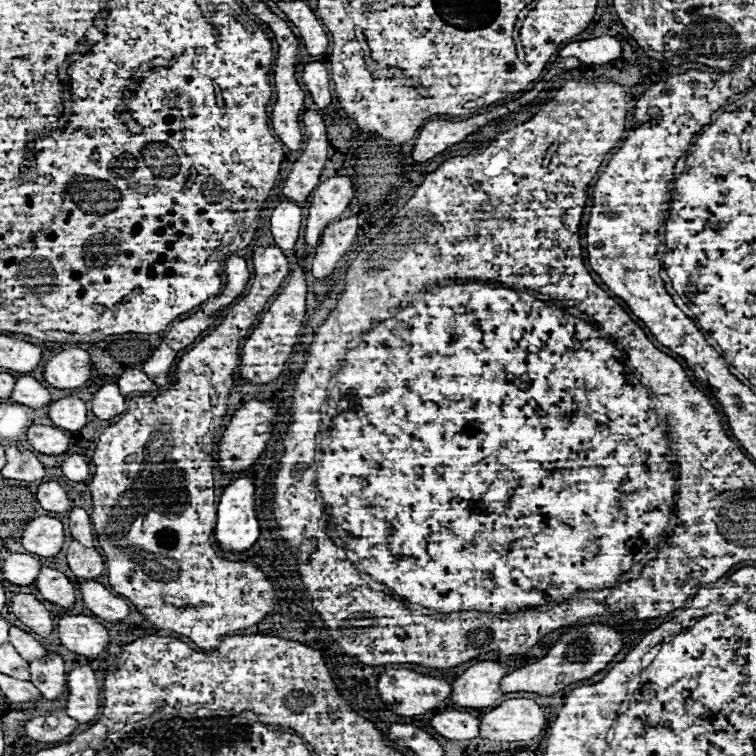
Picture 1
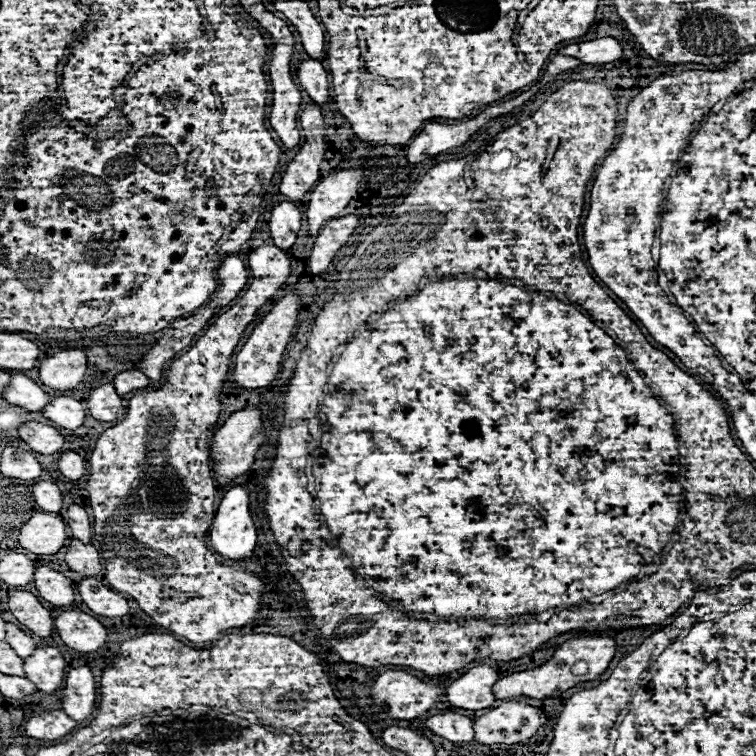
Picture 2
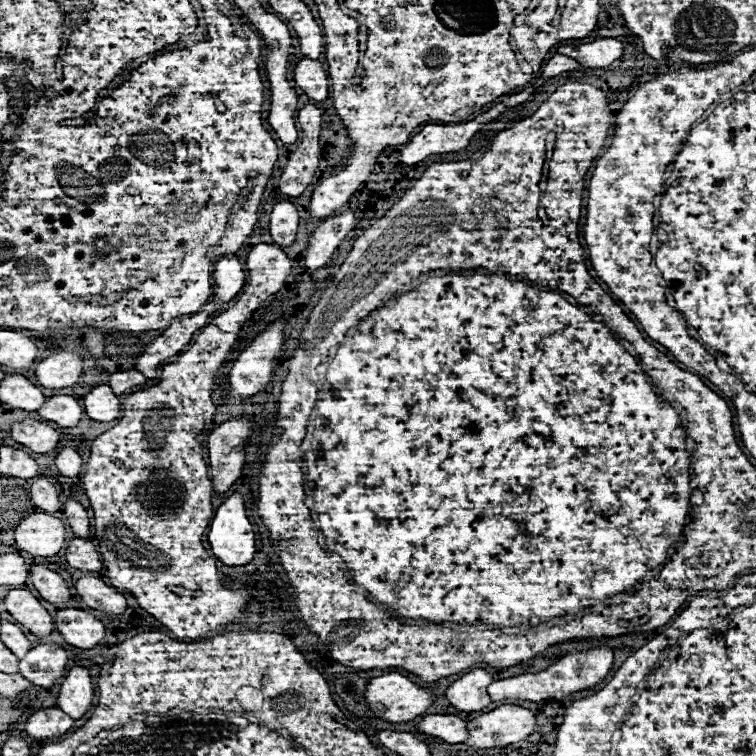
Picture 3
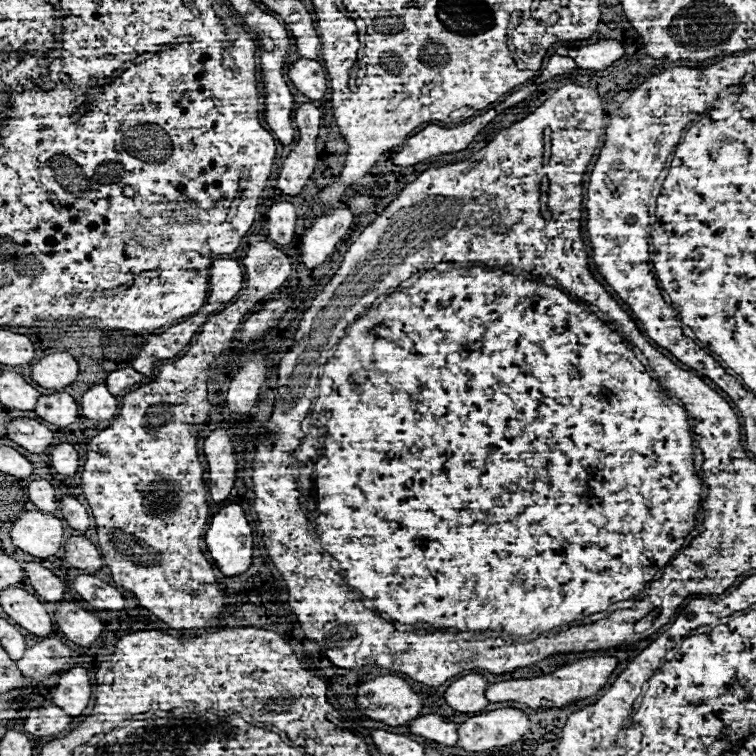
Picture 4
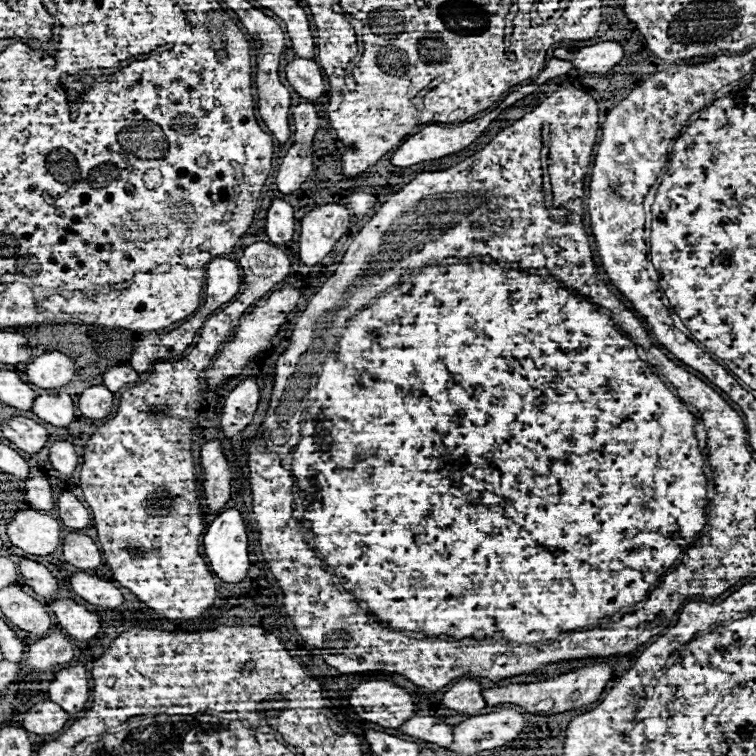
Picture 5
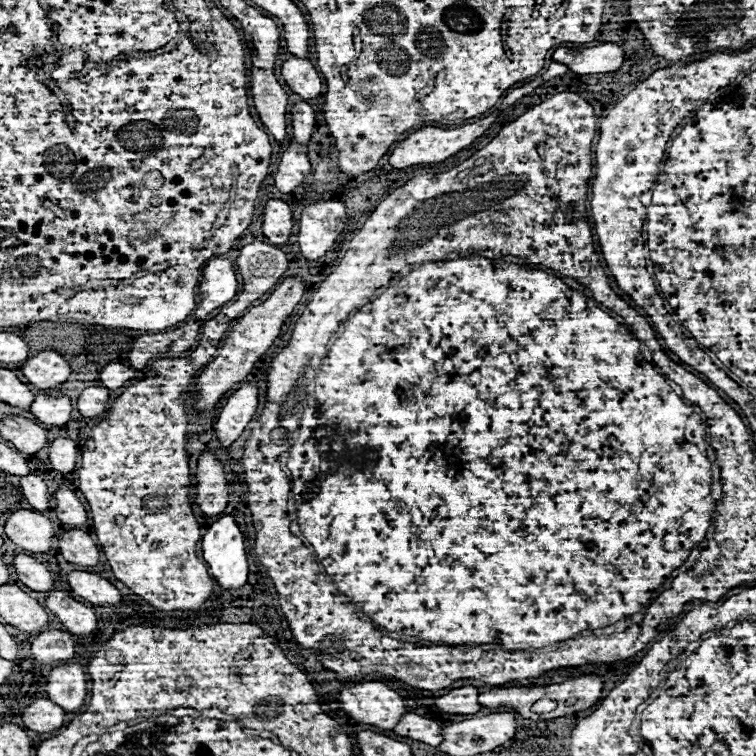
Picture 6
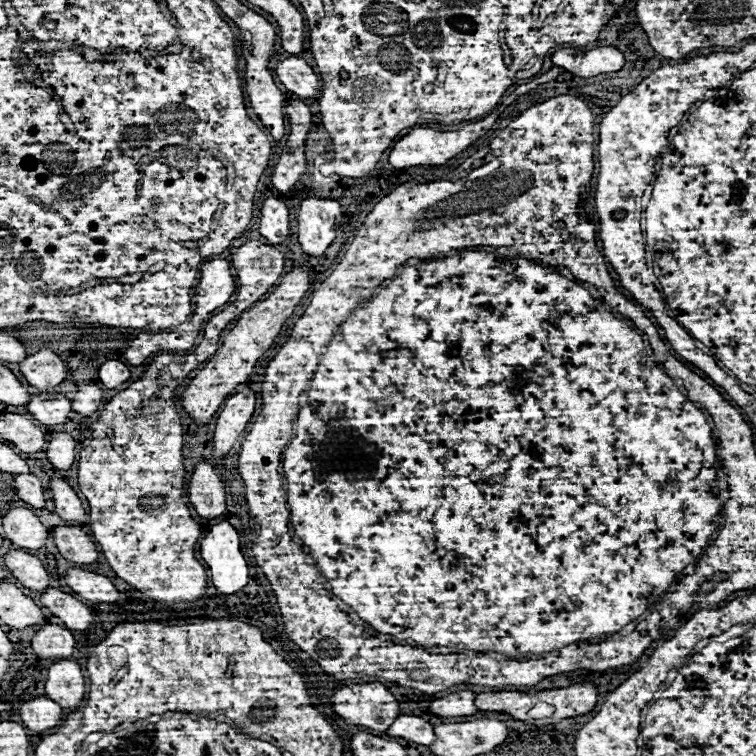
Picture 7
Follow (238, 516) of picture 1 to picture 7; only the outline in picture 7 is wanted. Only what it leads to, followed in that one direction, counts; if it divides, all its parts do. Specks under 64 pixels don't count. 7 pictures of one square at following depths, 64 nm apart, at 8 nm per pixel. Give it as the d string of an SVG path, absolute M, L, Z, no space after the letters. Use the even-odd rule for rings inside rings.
M220 522L208 530L200 548L218 594L230 596L242 592L248 584L248 564L240 552L236 530L228 522Z

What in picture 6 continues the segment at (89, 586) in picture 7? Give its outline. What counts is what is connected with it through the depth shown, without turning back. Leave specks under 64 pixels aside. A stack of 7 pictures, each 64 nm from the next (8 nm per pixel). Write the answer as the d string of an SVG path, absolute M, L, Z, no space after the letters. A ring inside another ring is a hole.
M74 570L68 574L68 584L78 596L92 604L118 604L122 600L118 588L114 588L106 578L92 572Z

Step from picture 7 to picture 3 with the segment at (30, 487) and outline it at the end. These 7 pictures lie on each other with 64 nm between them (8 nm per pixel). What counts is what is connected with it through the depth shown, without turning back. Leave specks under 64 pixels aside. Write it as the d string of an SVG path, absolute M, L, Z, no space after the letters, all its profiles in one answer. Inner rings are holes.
M36 478L32 482L32 500L38 508L46 510L46 512L58 512L60 506L58 506L58 492L54 488L54 484L50 484L46 478Z

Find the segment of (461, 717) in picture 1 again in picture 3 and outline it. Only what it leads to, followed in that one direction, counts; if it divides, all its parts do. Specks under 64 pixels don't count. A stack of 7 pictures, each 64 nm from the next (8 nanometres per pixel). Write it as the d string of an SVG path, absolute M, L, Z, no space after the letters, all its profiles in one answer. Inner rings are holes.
M428 714L418 724L416 730L434 738L440 738L448 744L460 744L468 738L466 722L452 714Z

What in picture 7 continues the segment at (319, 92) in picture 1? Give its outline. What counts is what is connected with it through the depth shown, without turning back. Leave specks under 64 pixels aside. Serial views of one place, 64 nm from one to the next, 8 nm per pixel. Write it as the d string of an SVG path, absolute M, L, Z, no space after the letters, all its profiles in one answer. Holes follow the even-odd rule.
M290 56L282 62L278 62L276 76L286 86L288 92L292 92L300 98L310 98L320 88L318 76L312 72L312 68L306 64L306 60L298 58L298 56Z

